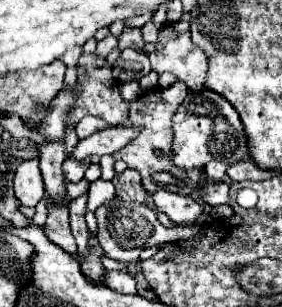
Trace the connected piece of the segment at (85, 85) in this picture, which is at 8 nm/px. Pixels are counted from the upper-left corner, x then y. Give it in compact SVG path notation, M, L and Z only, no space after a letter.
M81 55L77 61L77 73L79 73L79 87L77 87L77 101L71 107L65 123L69 127L75 127L85 115L95 115L105 119L109 125L119 125L125 121L127 115L127 103L123 101L119 93L119 81L113 77L111 67L105 59L99 59L97 55Z

